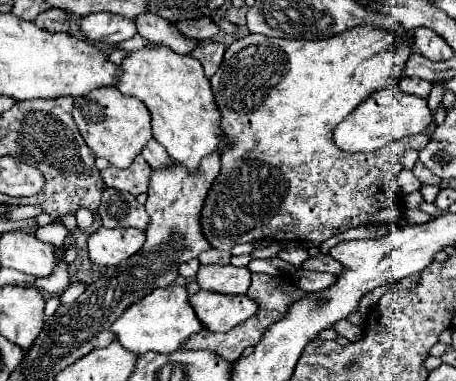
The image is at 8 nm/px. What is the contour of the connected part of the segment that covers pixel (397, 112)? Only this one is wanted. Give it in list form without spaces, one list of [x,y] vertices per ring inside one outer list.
[[[397,85],[375,91],[363,105],[359,105],[347,119],[343,119],[333,133],[333,139],[339,149],[347,153],[371,153],[385,147],[391,141],[399,141],[403,137],[425,133],[433,123],[433,111],[427,105],[427,99],[419,99],[417,95],[407,95],[399,91]]]

